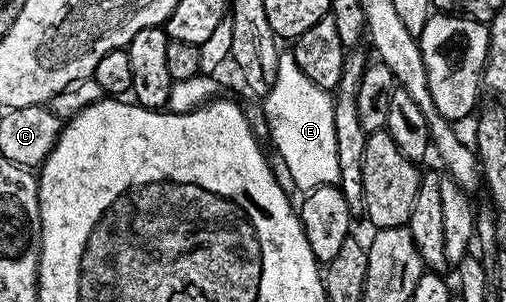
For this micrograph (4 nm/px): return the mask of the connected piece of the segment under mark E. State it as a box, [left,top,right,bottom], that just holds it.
[251,50,339,190]

